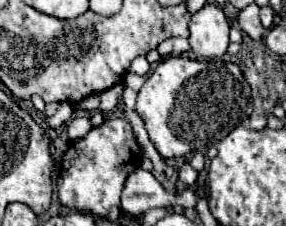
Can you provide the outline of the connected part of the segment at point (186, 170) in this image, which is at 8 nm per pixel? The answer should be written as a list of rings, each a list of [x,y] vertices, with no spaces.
[[[183,163],[179,169],[179,181],[183,181],[185,185],[193,185],[197,181],[197,171],[189,163]]]

